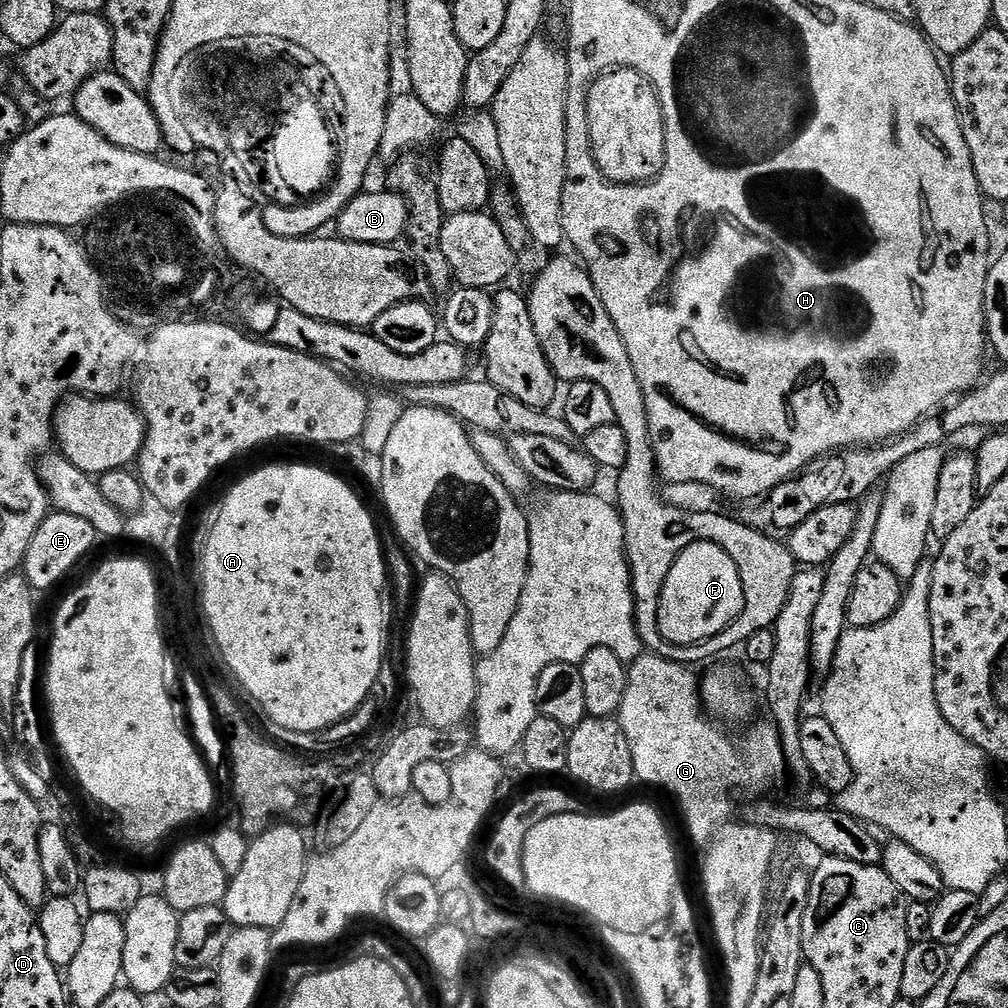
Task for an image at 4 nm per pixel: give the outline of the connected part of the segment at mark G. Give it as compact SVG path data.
M642 654L627 665L627 669L626 694L622 694L618 719L622 734L626 734L626 742L630 742L636 780L653 784L656 788L665 788L680 803L693 842L707 846L711 844L716 831L733 819L732 795L735 792L768 794L779 782L780 775L785 775L784 751L778 730L771 722L756 724L748 732L748 744L739 748L714 721L704 717L706 712L702 707L702 684L689 665L675 664L655 654Z

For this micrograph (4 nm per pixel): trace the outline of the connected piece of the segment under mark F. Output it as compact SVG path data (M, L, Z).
M709 540L698 541L678 555L664 579L659 596L659 633L672 645L696 645L721 633L742 612L744 602L744 583L730 554Z

